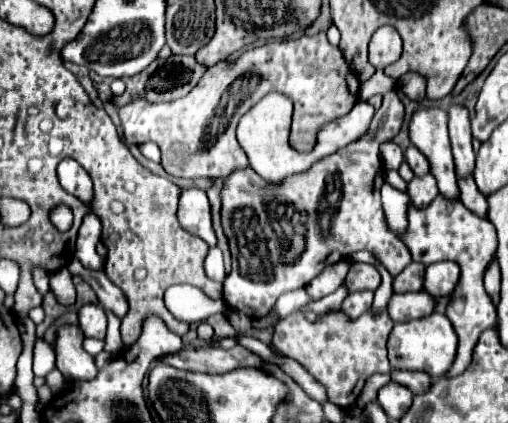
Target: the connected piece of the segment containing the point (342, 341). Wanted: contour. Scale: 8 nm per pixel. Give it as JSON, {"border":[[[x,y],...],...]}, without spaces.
{"border":[[[386,309],[378,317],[372,317],[369,310],[356,321],[348,321],[348,317],[342,313],[328,313],[322,315],[316,323],[306,321],[304,315],[298,315],[294,311],[276,325],[272,343],[282,355],[304,365],[306,371],[320,385],[324,385],[326,395],[332,403],[338,407],[352,407],[362,391],[364,381],[372,373],[390,373],[386,339],[392,327],[394,323],[390,321]]]}

